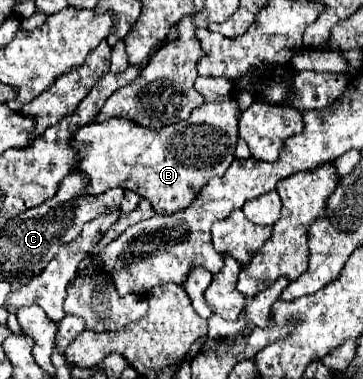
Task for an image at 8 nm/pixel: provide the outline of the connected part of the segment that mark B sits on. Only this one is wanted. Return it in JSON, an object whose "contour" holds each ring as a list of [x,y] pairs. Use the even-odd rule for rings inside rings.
{"contour":[[[234,95],[216,97],[212,101],[204,101],[186,121],[162,127],[160,131],[148,131],[148,127],[140,127],[138,123],[128,123],[128,119],[108,119],[104,123],[88,123],[76,131],[74,147],[80,151],[78,171],[90,177],[88,193],[98,195],[112,187],[126,187],[136,191],[140,197],[146,197],[156,213],[176,213],[192,203],[196,193],[208,183],[208,179],[216,175],[224,175],[230,163],[234,161],[236,137],[238,137],[238,119],[240,107]]]}

